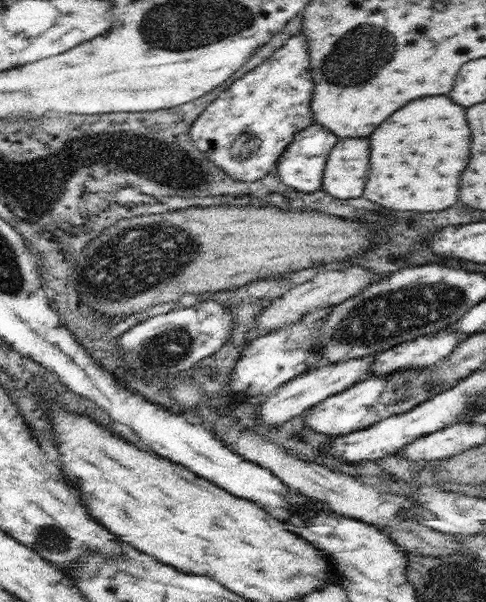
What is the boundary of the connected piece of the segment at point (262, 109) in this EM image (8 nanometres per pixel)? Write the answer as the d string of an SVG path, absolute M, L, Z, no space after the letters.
M303 32L290 36L270 57L218 94L217 100L211 102L192 123L189 134L194 145L224 169L224 173L220 169L220 177L232 177L250 183L262 179L277 166L278 158L294 139L294 133L306 129L312 123L310 103L314 79L311 76L307 45L308 40Z

